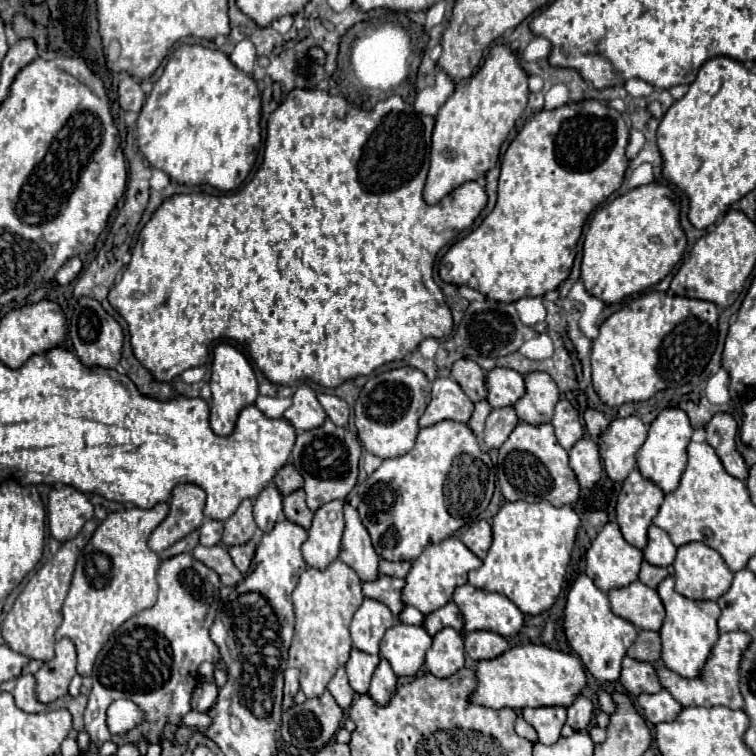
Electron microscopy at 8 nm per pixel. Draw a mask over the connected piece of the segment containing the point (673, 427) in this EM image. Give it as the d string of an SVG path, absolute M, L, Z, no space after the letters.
M664 408L652 420L648 428L648 438L636 454L636 464L642 476L652 480L664 492L672 492L678 486L680 476L686 468L686 446L690 442L690 436L692 436L692 426L688 422L686 412L680 408Z

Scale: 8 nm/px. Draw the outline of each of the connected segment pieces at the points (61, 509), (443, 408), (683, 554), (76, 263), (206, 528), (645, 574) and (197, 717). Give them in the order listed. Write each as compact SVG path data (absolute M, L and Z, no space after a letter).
M56 486L50 492L50 498L48 498L48 526L50 526L50 534L58 542L72 540L82 530L84 522L88 522L92 518L94 518L94 506L86 498L86 494L82 494L80 490L72 488L72 486Z
M436 378L432 382L430 396L432 398L420 418L420 428L432 426L442 420L458 420L464 424L470 420L474 404L452 378Z
M688 542L680 546L672 566L674 566L674 576L676 576L676 590L682 596L692 598L692 600L716 600L730 588L732 578L734 578L730 568L722 560L722 556L714 548L706 546L704 542Z
M74 256L74 258L70 258L70 260L58 270L58 274L54 276L54 280L56 280L58 284L68 284L68 282L72 282L72 280L80 274L80 270L82 270L82 258L80 258L80 256Z
M206 520L200 528L200 544L214 546L220 542L222 536L222 520Z
M642 562L642 568L640 568L640 580L650 586L650 588L656 588L660 580L664 580L668 576L668 568L660 568L660 566L652 566L650 562Z
M196 710L186 714L186 718L182 718L182 720L184 720L186 726L200 726L202 730L210 724L210 718L206 714L202 714L202 712L196 712Z

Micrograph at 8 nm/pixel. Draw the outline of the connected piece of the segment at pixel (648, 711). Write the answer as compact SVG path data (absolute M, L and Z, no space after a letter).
M660 690L656 694L640 694L638 696L638 704L642 706L644 716L652 724L674 720L678 716L680 708L682 708L666 690Z

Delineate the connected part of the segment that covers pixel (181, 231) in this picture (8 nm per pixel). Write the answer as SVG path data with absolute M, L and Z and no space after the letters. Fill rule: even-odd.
M300 88L292 90L290 96L272 112L268 118L268 138L264 150L264 162L254 174L254 178L238 192L228 192L222 196L206 192L174 194L158 206L152 218L144 224L138 240L132 248L130 266L124 268L120 282L108 294L110 304L128 322L128 332L132 338L134 356L142 366L146 366L156 380L168 382L192 366L202 366L208 362L208 348L220 340L244 340L248 352L264 376L274 384L292 384L296 380L308 378L326 388L336 388L348 378L366 376L384 362L402 360L406 354L414 352L424 338L446 338L452 332L452 312L444 300L440 286L432 280L432 268L436 254L462 230L470 228L476 216L488 202L486 190L470 180L448 194L440 204L426 204L422 198L422 188L428 174L430 162L430 138L434 130L434 118L418 114L412 104L406 104L400 96L390 96L378 102L372 110L362 110L340 96L332 96L326 90ZM304 116L312 116L312 124L304 126Z

